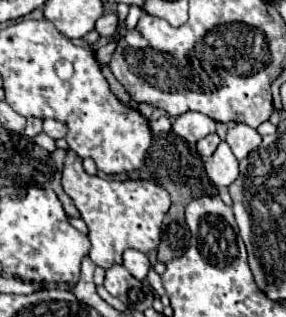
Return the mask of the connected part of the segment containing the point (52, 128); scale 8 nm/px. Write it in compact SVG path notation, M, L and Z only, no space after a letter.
M45 119L43 121L43 131L53 137L53 139L61 139L67 135L67 129L65 129L65 123L61 121L55 121L55 119Z

